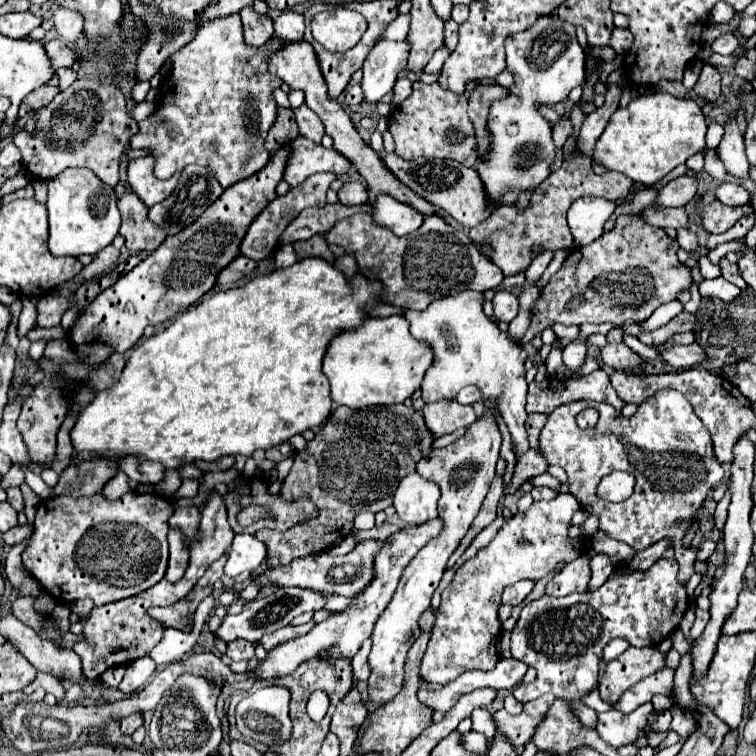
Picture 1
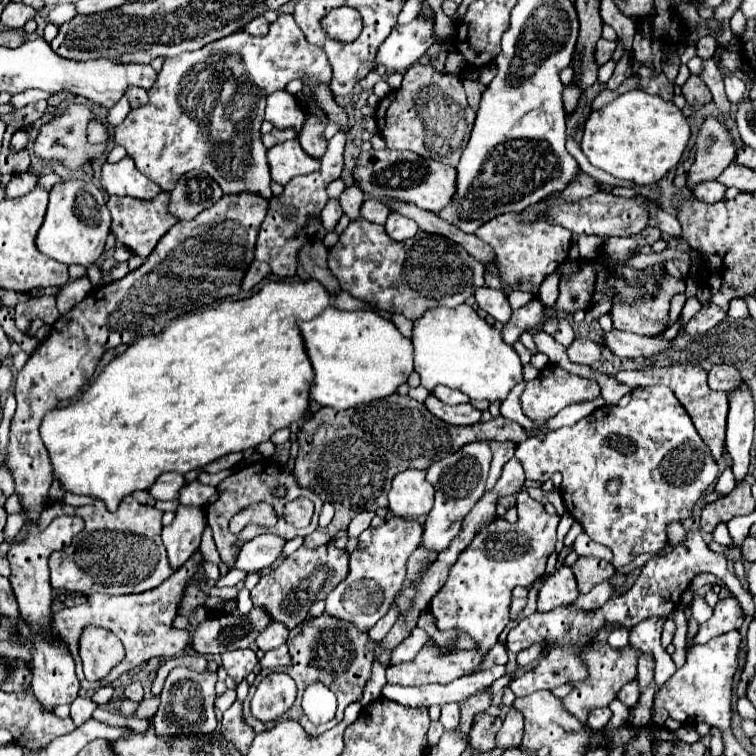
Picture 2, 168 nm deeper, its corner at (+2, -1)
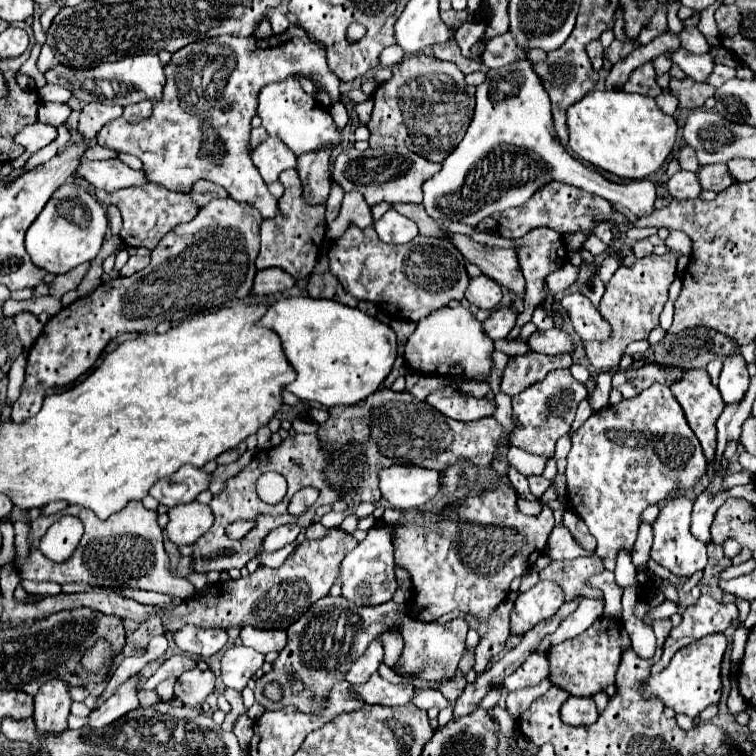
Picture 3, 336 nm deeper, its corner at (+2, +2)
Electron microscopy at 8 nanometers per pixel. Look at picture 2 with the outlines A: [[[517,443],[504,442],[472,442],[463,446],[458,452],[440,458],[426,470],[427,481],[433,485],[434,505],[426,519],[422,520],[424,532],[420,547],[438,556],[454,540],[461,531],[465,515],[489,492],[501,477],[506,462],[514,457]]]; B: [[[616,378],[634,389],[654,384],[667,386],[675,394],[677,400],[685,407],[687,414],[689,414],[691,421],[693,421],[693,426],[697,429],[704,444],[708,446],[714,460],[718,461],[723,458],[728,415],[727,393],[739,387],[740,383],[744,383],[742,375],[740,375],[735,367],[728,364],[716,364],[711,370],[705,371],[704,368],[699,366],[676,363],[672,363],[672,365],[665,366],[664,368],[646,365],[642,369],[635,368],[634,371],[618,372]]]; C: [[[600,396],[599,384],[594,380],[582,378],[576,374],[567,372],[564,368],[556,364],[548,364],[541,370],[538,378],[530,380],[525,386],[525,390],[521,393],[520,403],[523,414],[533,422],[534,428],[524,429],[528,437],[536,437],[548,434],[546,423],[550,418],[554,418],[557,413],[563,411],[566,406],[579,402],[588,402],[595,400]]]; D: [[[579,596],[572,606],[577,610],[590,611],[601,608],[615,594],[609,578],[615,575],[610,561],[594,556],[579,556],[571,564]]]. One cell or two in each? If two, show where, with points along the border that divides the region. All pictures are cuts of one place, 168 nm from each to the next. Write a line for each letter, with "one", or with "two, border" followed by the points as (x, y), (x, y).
A: two, border (489, 443), (491, 458), (485, 481), (485, 492)
B: two, border (708, 371), (706, 383), (712, 389), (722, 390), (726, 393)
C: one
D: two, border (607, 581), (601, 581), (588, 591), (580, 593)

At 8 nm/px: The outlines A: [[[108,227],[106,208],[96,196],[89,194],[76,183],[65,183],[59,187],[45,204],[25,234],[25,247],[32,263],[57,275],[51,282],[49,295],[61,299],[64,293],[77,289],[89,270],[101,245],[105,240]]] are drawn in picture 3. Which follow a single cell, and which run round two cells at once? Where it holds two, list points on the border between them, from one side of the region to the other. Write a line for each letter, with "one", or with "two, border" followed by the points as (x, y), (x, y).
A: two, border (89, 263), (82, 262), (57, 276)

